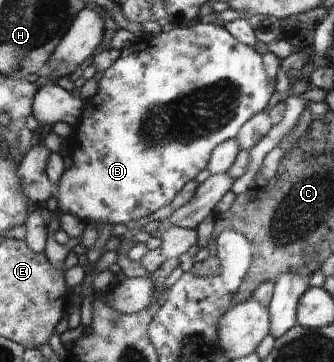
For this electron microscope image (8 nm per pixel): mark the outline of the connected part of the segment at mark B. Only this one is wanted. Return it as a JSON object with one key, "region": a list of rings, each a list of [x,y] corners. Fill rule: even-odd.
{"region":[[[196,23],[191,27],[178,25],[171,31],[160,34],[145,34],[129,47],[121,49],[121,55],[108,69],[104,71],[99,81],[96,94],[84,102],[81,119],[77,124],[75,136],[81,143],[80,153],[74,155],[74,165],[65,169],[58,189],[55,193],[53,210],[57,215],[70,213],[80,219],[98,222],[100,224],[127,224],[134,219],[146,217],[160,207],[168,205],[174,196],[186,185],[186,182],[195,179],[196,175],[206,169],[211,159],[213,149],[226,140],[235,139],[239,129],[253,115],[264,110],[272,93],[276,91],[270,85],[269,77],[265,73],[262,50],[240,43],[227,29],[220,24]]]}

